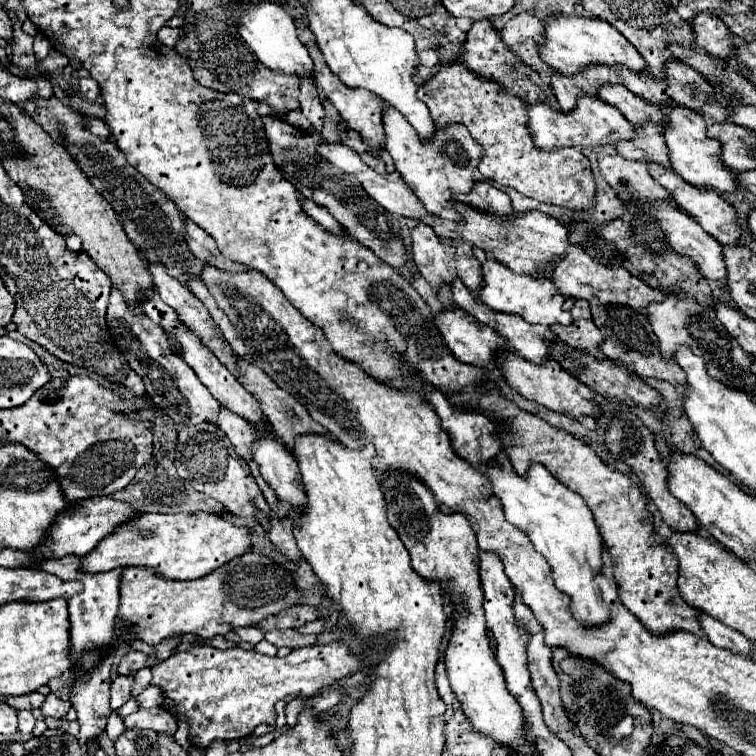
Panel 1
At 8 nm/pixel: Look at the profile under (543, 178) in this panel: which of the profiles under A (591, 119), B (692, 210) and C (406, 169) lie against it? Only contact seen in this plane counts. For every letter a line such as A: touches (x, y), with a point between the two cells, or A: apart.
A: touches (533, 140)
B: apart
C: touches (471, 137)

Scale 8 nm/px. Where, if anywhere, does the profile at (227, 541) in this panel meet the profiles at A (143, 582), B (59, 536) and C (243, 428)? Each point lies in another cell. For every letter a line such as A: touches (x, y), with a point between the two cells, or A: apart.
A: touches (188, 579)
B: touches (109, 534)
C: apart

